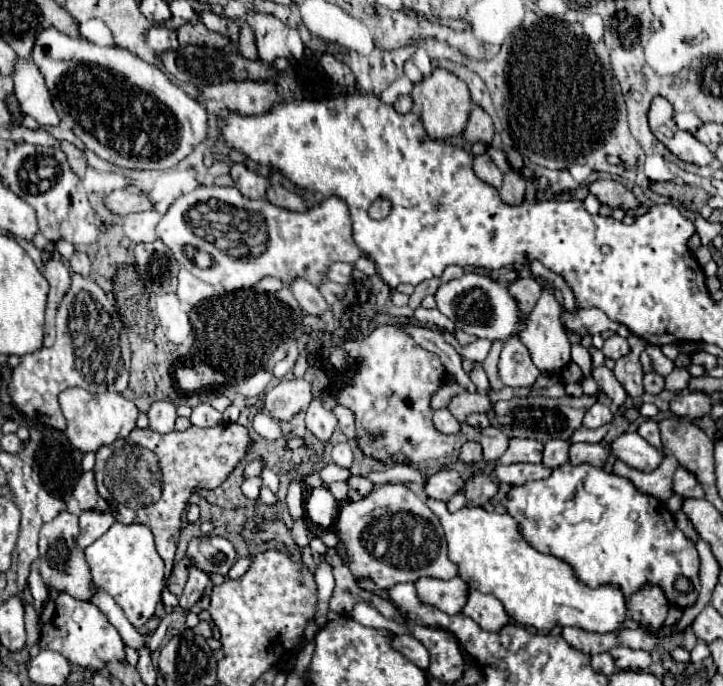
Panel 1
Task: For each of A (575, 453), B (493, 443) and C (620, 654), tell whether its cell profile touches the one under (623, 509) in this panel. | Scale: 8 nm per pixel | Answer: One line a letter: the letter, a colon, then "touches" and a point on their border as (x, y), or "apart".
A: touches (584, 463)
B: apart
C: apart

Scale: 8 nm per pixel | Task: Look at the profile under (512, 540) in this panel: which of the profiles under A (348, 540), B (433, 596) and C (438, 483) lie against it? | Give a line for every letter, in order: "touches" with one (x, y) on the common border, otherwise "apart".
A: touches (444, 536)
B: touches (463, 581)
C: touches (436, 499)

